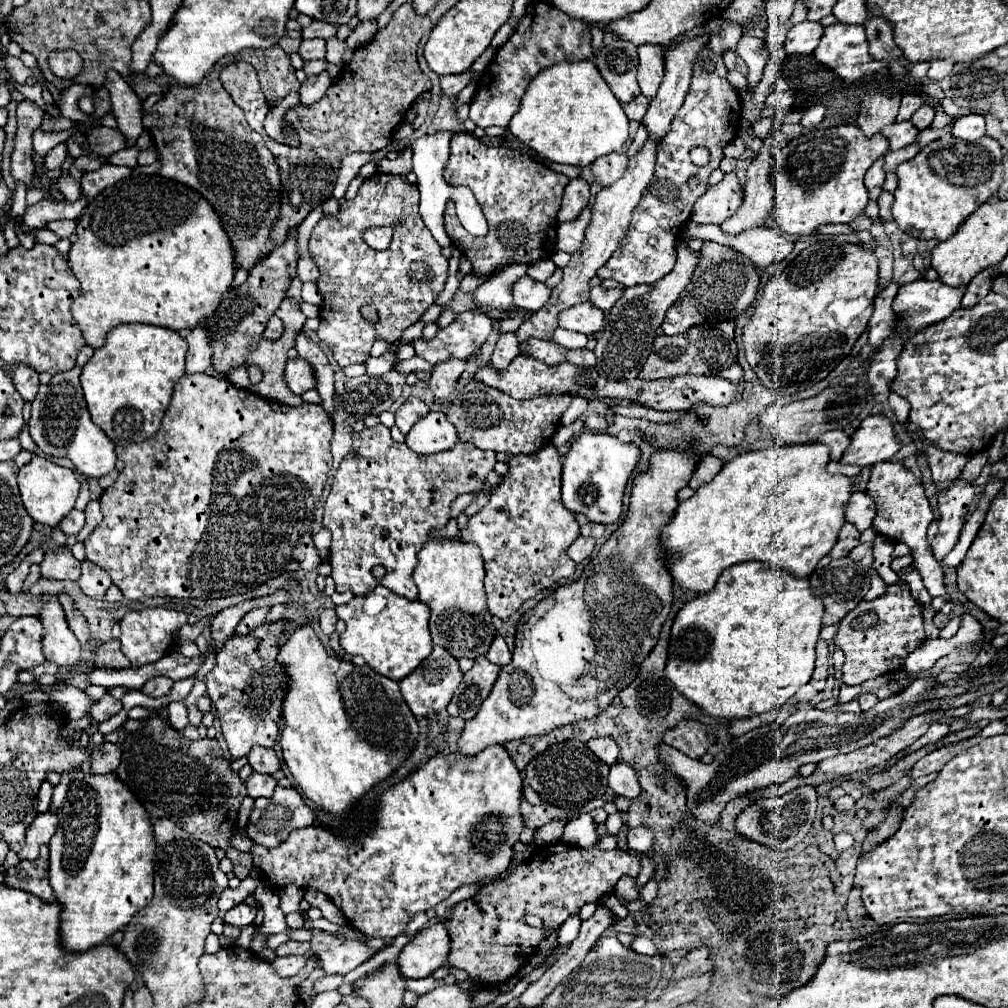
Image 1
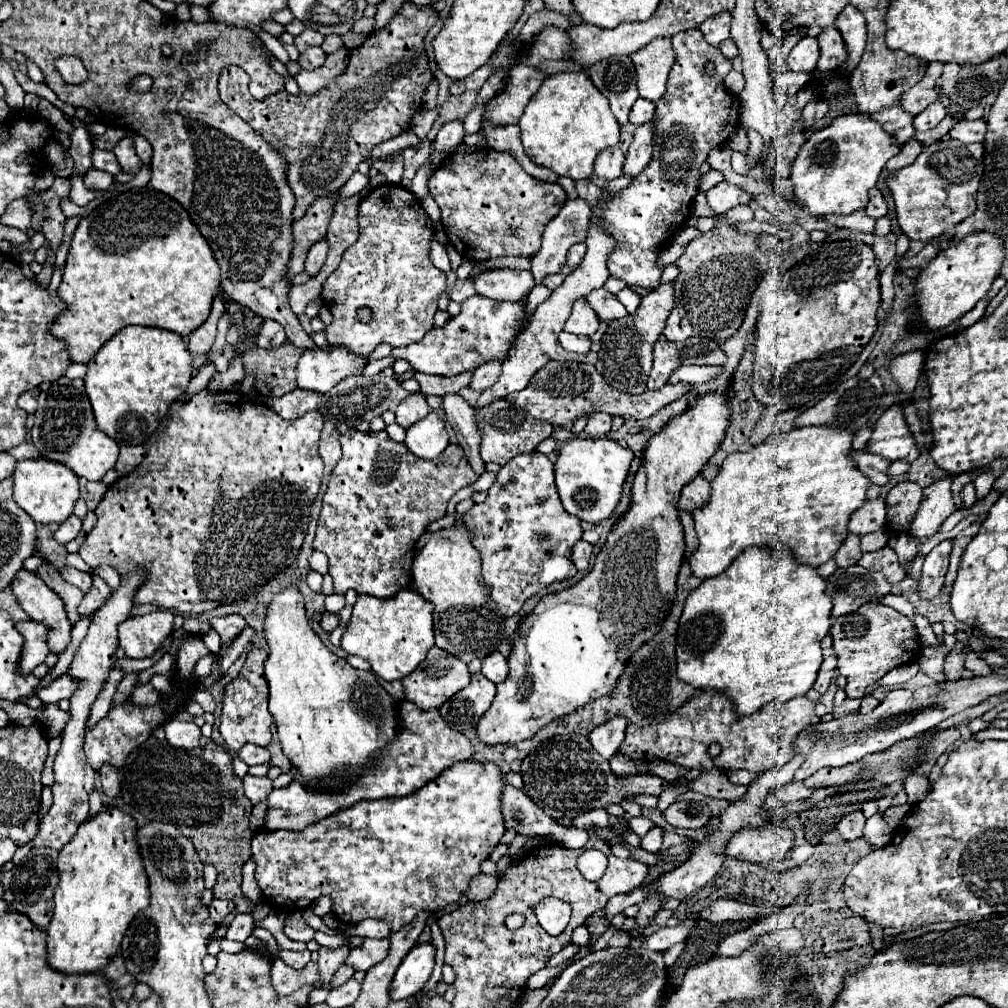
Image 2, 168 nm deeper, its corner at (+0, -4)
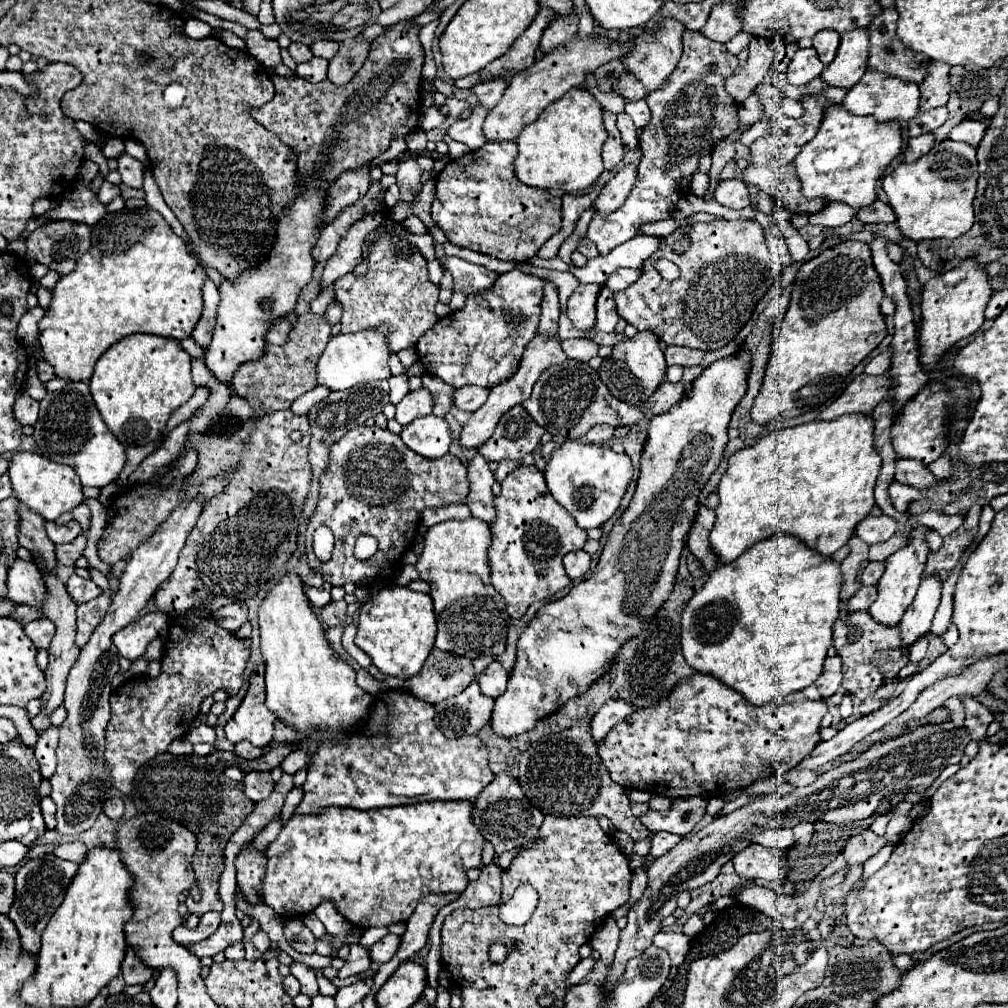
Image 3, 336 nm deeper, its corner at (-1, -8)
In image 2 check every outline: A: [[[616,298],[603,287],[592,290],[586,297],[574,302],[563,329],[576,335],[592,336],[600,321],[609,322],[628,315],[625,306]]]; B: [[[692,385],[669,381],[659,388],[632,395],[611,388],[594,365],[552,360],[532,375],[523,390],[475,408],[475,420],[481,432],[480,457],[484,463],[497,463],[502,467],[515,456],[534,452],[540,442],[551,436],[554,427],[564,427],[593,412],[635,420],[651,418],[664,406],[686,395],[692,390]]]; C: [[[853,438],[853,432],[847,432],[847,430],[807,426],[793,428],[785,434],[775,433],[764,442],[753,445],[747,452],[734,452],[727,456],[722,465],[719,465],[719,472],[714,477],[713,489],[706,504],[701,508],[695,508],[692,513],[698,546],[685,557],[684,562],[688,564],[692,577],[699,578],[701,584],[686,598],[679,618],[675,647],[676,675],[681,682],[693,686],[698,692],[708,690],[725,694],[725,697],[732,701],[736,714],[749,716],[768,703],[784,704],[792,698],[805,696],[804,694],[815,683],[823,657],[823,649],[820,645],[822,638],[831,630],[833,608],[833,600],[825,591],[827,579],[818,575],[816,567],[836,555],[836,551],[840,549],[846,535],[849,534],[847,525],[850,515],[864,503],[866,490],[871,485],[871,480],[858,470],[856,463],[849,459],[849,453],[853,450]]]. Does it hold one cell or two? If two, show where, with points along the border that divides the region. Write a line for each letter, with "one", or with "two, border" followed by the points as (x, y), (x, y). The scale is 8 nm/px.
A: two, border (585, 297), (587, 303), (600, 320)
B: two, border (506, 399), (514, 406), (528, 411), (534, 417), (544, 419), (553, 427)
C: two, border (815, 567), (795, 561), (785, 545), (776, 550), (752, 545), (721, 572), (701, 581)

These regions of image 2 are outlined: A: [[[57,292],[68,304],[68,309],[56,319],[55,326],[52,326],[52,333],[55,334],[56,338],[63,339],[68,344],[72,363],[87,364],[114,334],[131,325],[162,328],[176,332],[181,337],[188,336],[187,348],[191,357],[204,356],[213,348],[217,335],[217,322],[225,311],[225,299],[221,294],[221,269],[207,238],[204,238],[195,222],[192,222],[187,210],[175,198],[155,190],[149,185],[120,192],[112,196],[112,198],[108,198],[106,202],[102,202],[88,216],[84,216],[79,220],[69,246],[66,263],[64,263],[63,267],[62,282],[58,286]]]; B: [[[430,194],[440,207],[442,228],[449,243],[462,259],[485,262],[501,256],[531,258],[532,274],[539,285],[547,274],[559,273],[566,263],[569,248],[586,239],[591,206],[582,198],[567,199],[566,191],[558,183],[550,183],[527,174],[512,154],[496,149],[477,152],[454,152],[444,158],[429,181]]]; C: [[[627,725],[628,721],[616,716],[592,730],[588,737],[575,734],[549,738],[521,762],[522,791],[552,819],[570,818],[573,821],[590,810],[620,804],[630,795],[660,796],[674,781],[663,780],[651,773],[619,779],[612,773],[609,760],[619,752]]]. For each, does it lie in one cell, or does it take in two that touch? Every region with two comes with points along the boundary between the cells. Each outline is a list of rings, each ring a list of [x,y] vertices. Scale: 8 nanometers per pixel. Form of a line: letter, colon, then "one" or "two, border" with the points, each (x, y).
A: two, border (220, 294), (211, 303), (211, 309), (205, 320), (187, 335)
B: two, border (566, 198), (554, 217), (544, 227), (539, 249), (531, 258)
C: two, border (587, 737), (592, 747), (608, 761)

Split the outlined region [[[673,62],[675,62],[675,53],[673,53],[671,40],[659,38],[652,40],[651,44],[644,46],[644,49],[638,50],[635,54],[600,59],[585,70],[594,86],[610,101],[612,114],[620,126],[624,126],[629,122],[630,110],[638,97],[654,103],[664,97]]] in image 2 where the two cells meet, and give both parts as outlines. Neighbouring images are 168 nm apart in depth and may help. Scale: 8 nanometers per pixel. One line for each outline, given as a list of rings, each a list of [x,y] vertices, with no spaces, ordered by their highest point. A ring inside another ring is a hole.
[[[652,40],[651,44],[631,54],[631,57],[637,74],[639,97],[659,102],[666,93],[670,69],[675,62],[671,40]]]
[[[631,55],[600,59],[585,70],[594,86],[610,101],[612,114],[620,126],[628,123],[632,105],[639,97],[637,74]]]

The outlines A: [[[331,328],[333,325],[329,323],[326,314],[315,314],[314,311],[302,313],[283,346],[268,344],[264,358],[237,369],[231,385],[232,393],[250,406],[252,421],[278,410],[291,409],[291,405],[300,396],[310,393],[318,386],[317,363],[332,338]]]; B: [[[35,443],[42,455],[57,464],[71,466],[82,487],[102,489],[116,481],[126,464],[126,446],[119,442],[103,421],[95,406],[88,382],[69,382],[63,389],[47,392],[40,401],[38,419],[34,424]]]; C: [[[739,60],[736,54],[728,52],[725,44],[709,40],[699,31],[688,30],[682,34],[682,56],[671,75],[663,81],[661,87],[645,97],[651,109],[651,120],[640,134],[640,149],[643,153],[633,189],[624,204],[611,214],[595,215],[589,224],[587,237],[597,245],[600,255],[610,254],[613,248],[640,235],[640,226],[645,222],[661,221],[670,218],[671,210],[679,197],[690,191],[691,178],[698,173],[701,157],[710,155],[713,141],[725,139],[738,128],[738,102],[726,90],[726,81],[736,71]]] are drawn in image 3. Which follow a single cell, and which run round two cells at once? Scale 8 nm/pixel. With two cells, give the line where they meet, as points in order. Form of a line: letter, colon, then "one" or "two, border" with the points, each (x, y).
A: one
B: one
C: one

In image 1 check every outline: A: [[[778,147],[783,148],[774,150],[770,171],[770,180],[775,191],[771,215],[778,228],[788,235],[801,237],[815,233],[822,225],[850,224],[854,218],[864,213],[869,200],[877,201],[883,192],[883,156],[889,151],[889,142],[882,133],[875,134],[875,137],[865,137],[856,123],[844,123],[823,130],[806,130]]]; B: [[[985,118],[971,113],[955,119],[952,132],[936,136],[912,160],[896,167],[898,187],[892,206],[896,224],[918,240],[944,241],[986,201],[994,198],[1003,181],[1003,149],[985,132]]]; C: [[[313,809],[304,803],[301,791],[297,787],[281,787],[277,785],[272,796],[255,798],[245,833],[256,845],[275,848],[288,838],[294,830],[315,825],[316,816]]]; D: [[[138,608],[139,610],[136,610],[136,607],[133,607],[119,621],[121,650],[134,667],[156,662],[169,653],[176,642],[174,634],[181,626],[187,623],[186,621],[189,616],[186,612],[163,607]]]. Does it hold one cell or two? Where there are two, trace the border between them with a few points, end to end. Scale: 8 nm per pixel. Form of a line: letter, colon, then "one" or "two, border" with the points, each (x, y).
A: two, border (882, 157), (878, 157), (867, 168), (863, 176), (863, 183), (870, 199)
B: two, border (950, 133), (963, 141), (973, 141), (984, 134), (986, 135)
C: one
D: one

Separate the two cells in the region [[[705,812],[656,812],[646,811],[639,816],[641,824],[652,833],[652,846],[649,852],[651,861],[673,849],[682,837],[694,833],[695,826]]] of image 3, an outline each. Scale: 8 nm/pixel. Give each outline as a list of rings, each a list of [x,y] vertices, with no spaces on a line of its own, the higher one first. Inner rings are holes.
[[[646,811],[639,816],[641,824],[652,834],[657,832],[670,832],[686,837],[694,833],[695,826],[702,820],[705,812],[656,812]]]
[[[657,832],[657,834],[652,835],[652,846],[648,855],[651,861],[657,860],[663,854],[669,852],[682,839],[682,836],[670,832]]]

